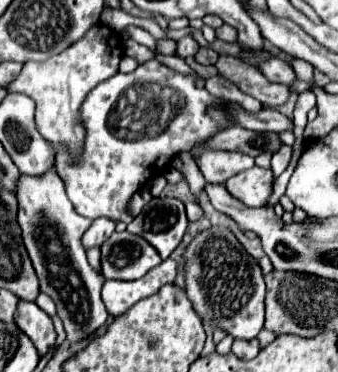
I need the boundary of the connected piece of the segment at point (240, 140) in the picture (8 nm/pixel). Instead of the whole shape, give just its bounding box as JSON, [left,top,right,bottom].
[209,126,283,158]

